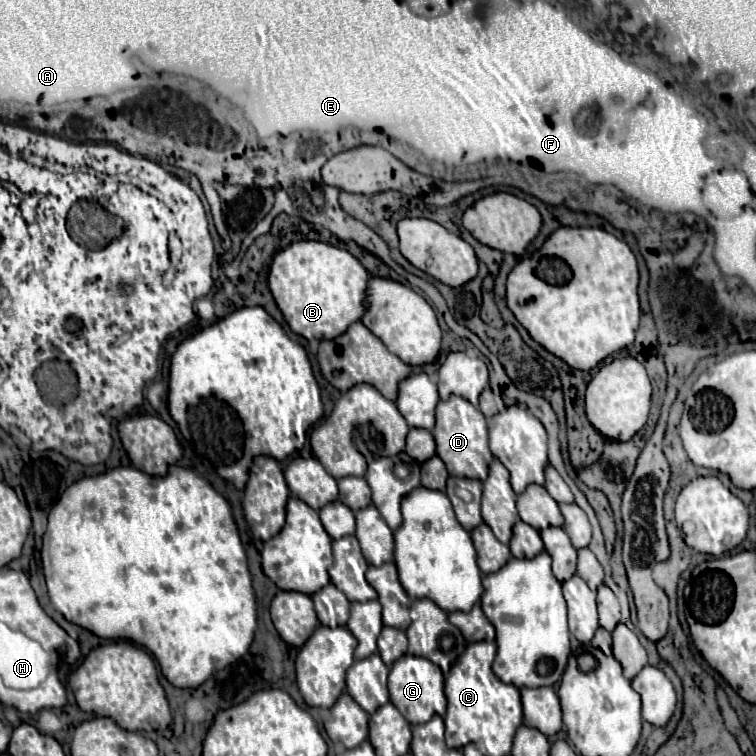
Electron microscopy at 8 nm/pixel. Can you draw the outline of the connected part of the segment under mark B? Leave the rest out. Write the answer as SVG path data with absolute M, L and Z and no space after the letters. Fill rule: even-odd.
M314 240L294 242L280 250L270 266L268 286L288 326L306 340L332 340L366 312L368 272L350 252Z

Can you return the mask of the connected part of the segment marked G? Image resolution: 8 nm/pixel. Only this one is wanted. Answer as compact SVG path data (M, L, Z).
M404 656L396 660L394 666L390 668L388 690L390 690L390 702L404 714L404 718L408 718L410 724L424 724L432 716L444 716L446 712L444 674L428 658Z

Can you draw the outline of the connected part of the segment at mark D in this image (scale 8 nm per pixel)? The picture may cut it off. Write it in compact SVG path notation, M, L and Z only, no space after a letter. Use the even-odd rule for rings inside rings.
M464 398L442 400L440 406L436 406L436 428L432 434L436 440L436 454L446 464L450 476L486 480L492 454L488 450L486 420L478 408L474 408L470 402L464 402Z

